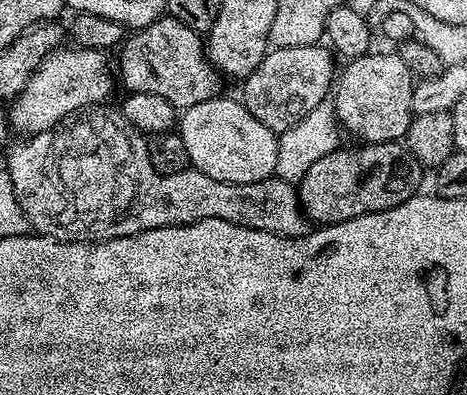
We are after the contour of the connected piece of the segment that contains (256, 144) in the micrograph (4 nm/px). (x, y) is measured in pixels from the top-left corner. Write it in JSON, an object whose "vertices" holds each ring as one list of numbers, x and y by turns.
{"vertices":[[226,97,204,100,204,104,196,104,181,111,180,133,184,140,184,148,188,148,191,167,212,180,232,184,252,184,271,177,276,168,278,135,273,130,264,128,264,124,260,124,260,120,256,120,256,116,252,116,252,112,248,112,248,108,242,105,237,97]]}

